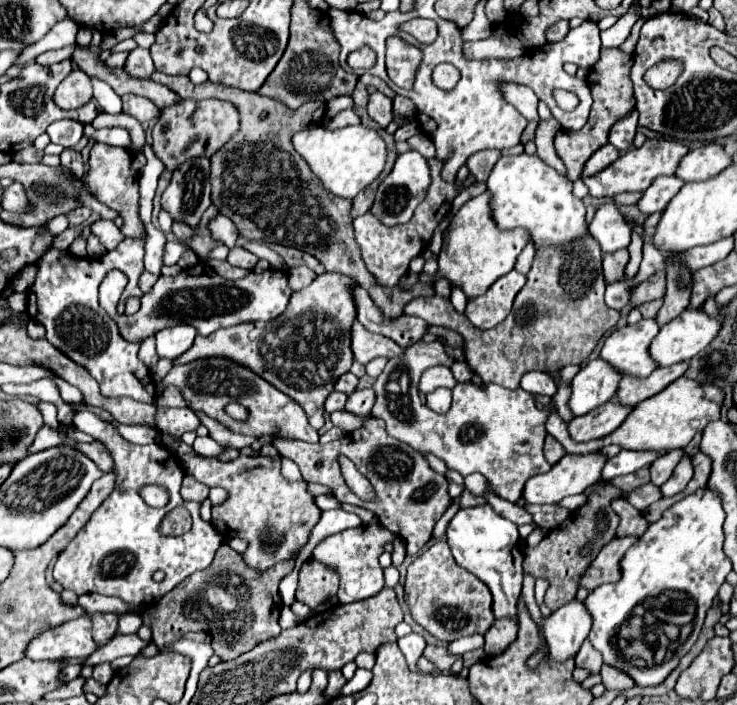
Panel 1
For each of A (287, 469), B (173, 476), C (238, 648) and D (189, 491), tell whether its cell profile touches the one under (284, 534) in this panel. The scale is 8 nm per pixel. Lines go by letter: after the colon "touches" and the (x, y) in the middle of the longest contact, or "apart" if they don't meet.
A: touches (284, 476)
B: touches (216, 530)
C: touches (266, 569)
D: touches (197, 479)

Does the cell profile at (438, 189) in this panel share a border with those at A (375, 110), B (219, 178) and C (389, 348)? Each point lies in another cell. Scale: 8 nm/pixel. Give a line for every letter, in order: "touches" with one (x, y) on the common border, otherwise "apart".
A: apart
B: touches (364, 263)
C: apart

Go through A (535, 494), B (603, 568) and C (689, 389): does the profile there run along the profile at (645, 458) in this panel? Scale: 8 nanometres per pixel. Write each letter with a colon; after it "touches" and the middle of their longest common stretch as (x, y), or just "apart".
A: touches (603, 468)
B: apart
C: touches (644, 449)

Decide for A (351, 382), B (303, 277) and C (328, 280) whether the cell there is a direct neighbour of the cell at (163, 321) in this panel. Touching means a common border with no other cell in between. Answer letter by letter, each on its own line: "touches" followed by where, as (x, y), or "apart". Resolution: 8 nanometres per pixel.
A: apart
B: touches (288, 281)
C: touches (250, 321)

